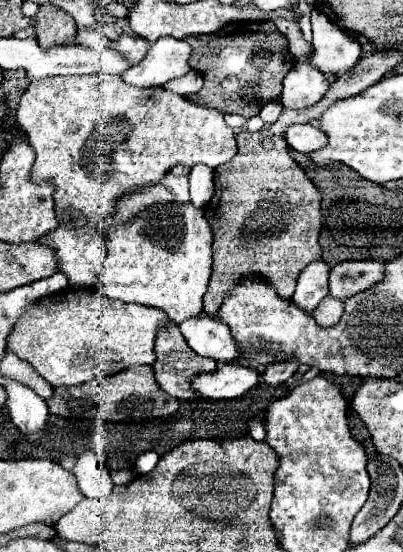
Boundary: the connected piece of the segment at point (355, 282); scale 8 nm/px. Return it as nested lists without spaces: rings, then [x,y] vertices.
[[[377,260],[341,262],[331,268],[329,294],[333,298],[345,300],[345,298],[377,284],[377,280],[381,280],[381,276],[383,276],[383,262],[377,262]]]

